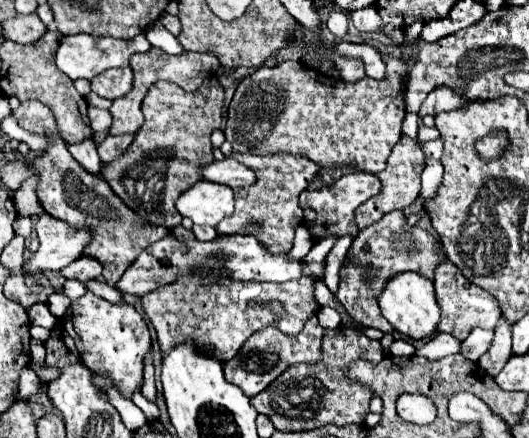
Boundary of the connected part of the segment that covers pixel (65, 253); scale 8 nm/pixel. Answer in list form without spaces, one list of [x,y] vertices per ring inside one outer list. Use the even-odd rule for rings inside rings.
[[[49,214],[39,216],[35,229],[41,246],[21,268],[21,272],[29,276],[47,270],[63,270],[63,266],[77,260],[89,244],[87,228],[77,230]]]

